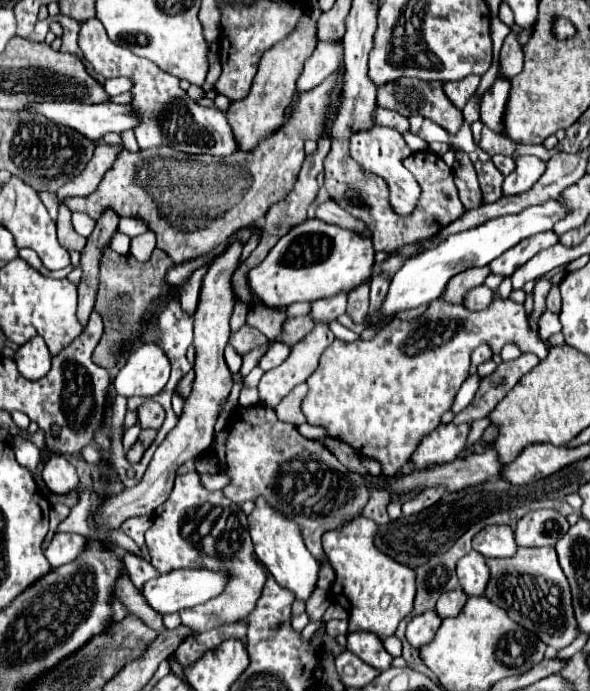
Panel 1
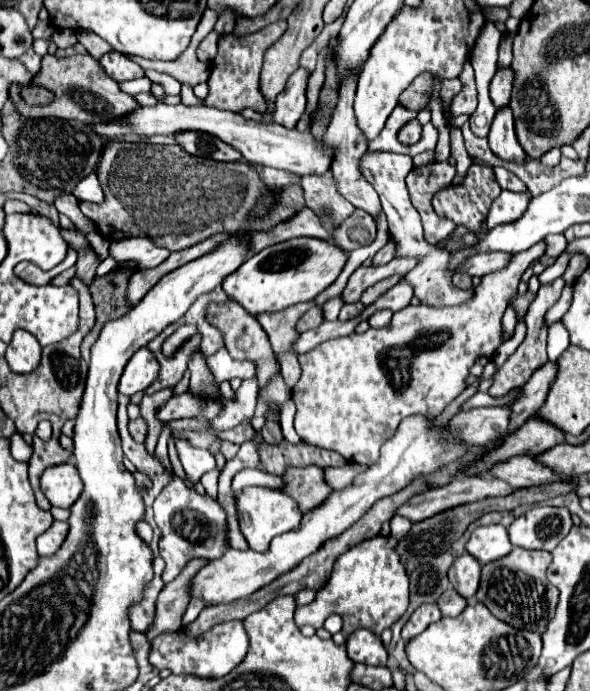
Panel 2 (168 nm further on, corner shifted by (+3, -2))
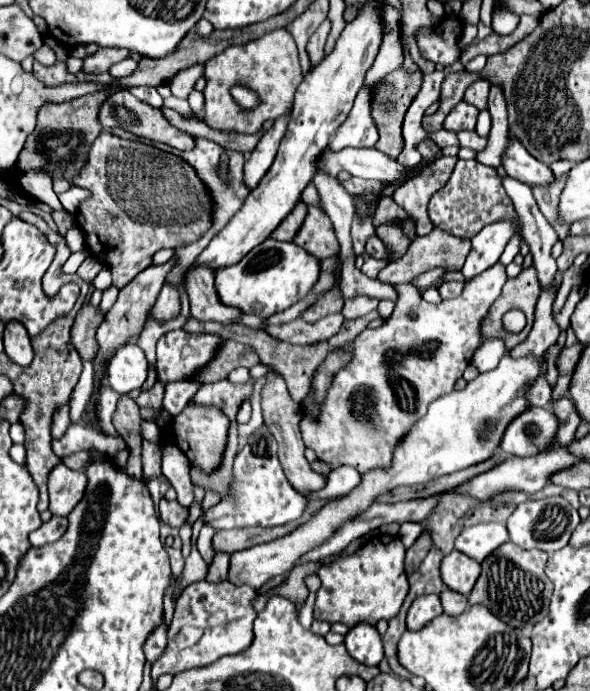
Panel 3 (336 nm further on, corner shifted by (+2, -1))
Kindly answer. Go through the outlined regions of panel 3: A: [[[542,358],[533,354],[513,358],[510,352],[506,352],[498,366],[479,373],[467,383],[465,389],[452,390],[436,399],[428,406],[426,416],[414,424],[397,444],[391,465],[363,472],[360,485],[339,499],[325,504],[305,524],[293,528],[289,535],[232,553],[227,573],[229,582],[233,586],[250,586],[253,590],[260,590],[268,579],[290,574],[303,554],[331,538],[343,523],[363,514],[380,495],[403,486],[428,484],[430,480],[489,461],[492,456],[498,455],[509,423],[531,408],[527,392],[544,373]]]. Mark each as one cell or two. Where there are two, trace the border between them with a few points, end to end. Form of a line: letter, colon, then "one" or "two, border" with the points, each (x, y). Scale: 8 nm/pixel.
A: one

